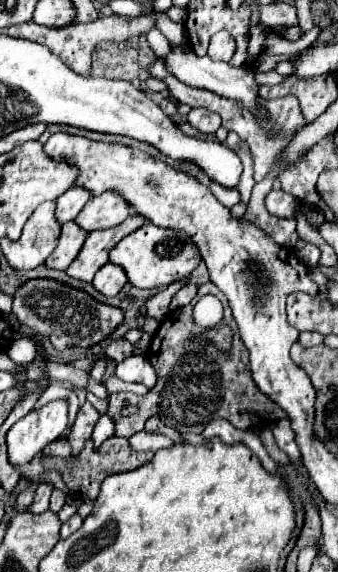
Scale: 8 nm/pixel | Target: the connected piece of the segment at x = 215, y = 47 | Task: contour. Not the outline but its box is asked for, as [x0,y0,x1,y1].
[208,31,236,61]

